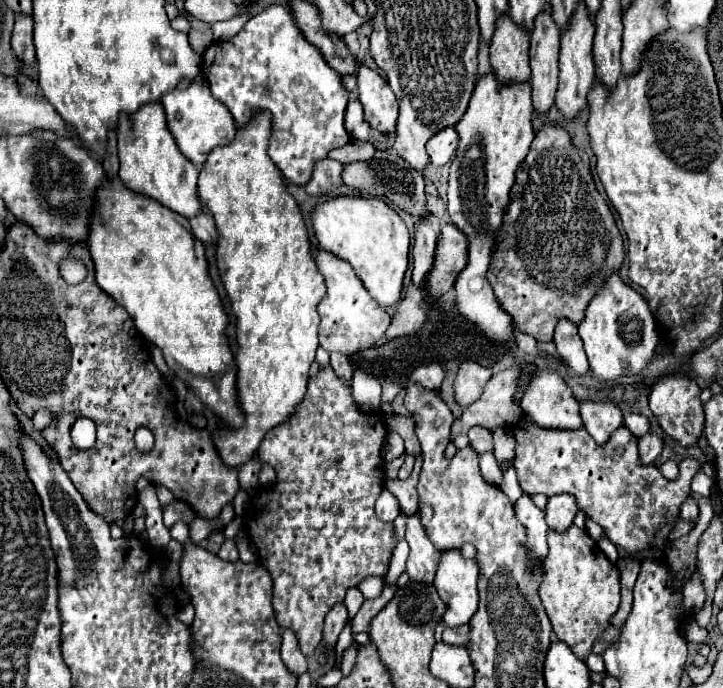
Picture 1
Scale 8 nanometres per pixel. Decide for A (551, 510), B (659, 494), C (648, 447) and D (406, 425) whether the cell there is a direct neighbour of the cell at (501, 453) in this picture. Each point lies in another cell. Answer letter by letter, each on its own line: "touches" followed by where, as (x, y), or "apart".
A: apart
B: touches (514, 446)
C: apart
D: apart

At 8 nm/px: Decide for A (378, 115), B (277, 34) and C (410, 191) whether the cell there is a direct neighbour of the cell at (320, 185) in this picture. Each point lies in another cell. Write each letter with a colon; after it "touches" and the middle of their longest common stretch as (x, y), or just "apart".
A: apart
B: touches (312, 168)
C: touches (341, 175)

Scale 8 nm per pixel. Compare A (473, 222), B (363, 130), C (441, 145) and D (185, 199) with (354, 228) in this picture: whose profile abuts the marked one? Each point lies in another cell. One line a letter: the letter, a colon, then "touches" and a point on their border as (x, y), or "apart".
A: apart
B: apart
C: apart
D: apart

